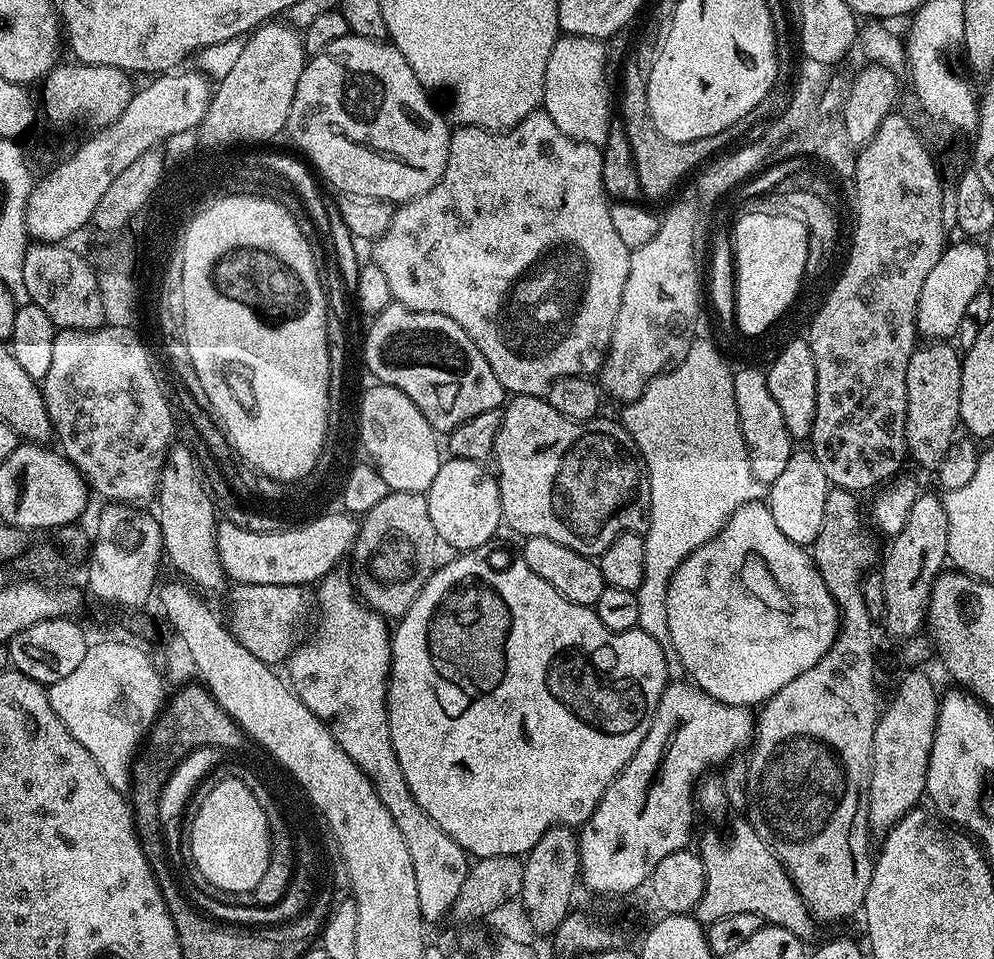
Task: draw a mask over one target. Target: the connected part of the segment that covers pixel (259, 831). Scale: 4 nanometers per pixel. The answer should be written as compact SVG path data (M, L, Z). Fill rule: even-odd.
M243 779L237 780L220 780L208 793L204 796L204 801L200 804L200 809L196 812L196 817L192 820L192 832L190 828L190 855L192 863L202 874L205 885L217 888L220 892L244 892L244 894L251 894L254 886L258 886L258 881L262 879L262 874L266 874L266 866L268 865L268 855L272 853L272 836L268 833L268 819L259 805L256 792Z

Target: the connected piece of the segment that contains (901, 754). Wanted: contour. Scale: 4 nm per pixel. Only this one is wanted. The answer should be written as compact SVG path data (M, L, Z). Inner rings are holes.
M914 666L902 678L888 708L879 715L874 732L874 746L872 747L872 768L869 772L869 786L866 790L866 820L878 832L888 831L909 812L917 807L923 799L927 789L929 756L933 748L934 734L937 728L937 710L939 695L936 692L931 678L924 672L925 669Z

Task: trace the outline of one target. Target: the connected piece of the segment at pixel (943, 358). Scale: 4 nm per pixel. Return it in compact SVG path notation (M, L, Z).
M948 342L925 344L928 344L925 348L924 345L917 347L906 366L906 442L908 443L908 456L916 459L920 464L925 464L928 470L932 470L944 457L958 432L962 356Z

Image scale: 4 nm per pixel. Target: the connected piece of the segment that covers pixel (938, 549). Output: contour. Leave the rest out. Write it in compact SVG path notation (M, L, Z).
M921 491L914 506L910 506L906 526L902 526L902 530L898 530L891 537L889 544L892 545L885 556L883 553L882 563L878 568L884 599L882 623L897 642L917 635L925 627L932 586L948 560L947 533L948 523L943 499L932 492Z

